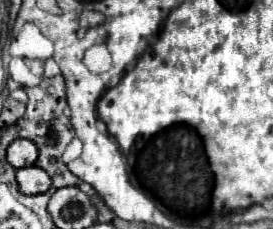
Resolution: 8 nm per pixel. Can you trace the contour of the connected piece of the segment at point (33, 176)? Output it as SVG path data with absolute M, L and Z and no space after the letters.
M27 166L17 170L17 184L23 194L39 194L51 188L51 176L39 166Z

